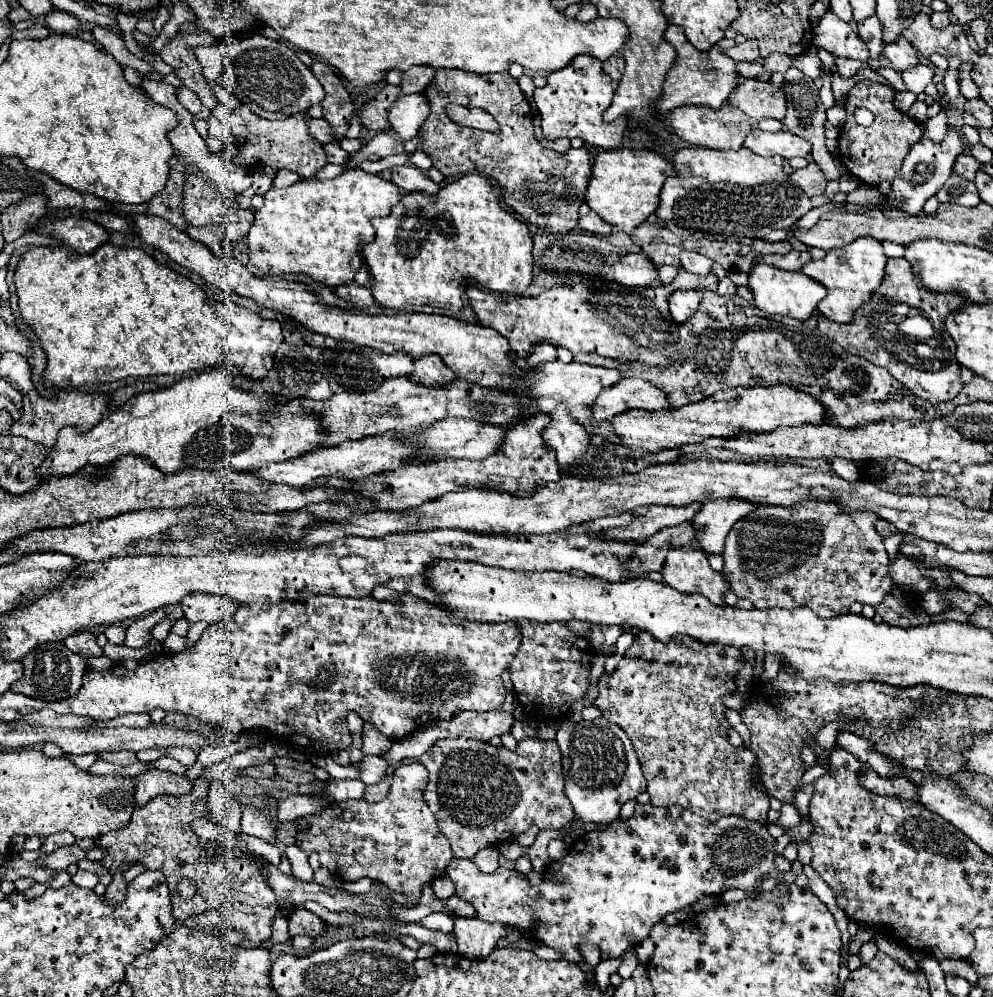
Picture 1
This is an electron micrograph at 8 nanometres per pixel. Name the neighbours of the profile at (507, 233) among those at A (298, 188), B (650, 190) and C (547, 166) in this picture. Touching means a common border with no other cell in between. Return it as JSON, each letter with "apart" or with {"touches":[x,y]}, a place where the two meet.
{"A":{"touches":[375,229]},"B":"apart","C":{"touches":[489,178]}}

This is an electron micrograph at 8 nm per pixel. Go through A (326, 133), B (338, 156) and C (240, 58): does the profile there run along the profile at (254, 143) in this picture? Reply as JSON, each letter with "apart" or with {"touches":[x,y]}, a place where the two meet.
{"A":{"touches":[311,133]},"B":{"touches":[325,153]},"C":{"touches":[265,117]}}

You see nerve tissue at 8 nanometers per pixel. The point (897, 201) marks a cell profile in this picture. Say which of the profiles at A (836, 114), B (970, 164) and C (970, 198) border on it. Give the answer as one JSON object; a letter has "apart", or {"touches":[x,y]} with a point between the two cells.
{"A":"apart","B":{"touches":[954,161]},"C":{"touches":[942,185]}}

